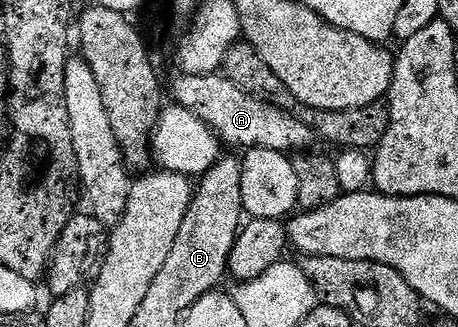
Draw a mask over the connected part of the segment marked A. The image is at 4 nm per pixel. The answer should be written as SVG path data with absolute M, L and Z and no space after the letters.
M220 73L177 76L173 82L172 101L195 112L195 116L208 124L226 147L245 146L246 151L274 150L285 154L308 151L312 147L309 145L315 142L312 128L303 124L296 113L275 108L275 104L243 92L243 88L231 84L231 80Z

